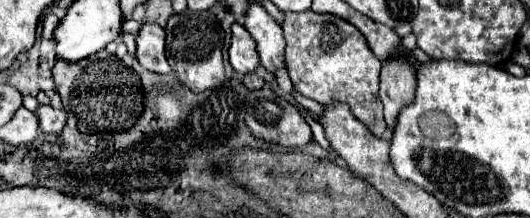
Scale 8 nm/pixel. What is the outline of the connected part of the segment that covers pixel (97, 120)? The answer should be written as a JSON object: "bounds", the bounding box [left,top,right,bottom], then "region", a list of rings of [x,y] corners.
{"bounds":[52,49,142,133],"region":[[[106,49],[90,55],[88,59],[80,59],[80,61],[64,61],[64,59],[56,59],[54,67],[52,67],[52,77],[54,77],[54,85],[56,91],[64,103],[64,111],[76,117],[78,129],[82,133],[104,133],[104,131],[126,131],[126,127],[130,127],[130,123],[134,123],[134,119],[138,119],[138,115],[142,115],[142,85],[140,85],[140,77],[138,73],[132,75],[134,69],[126,67],[120,59],[112,59],[110,63],[110,53]]]}

